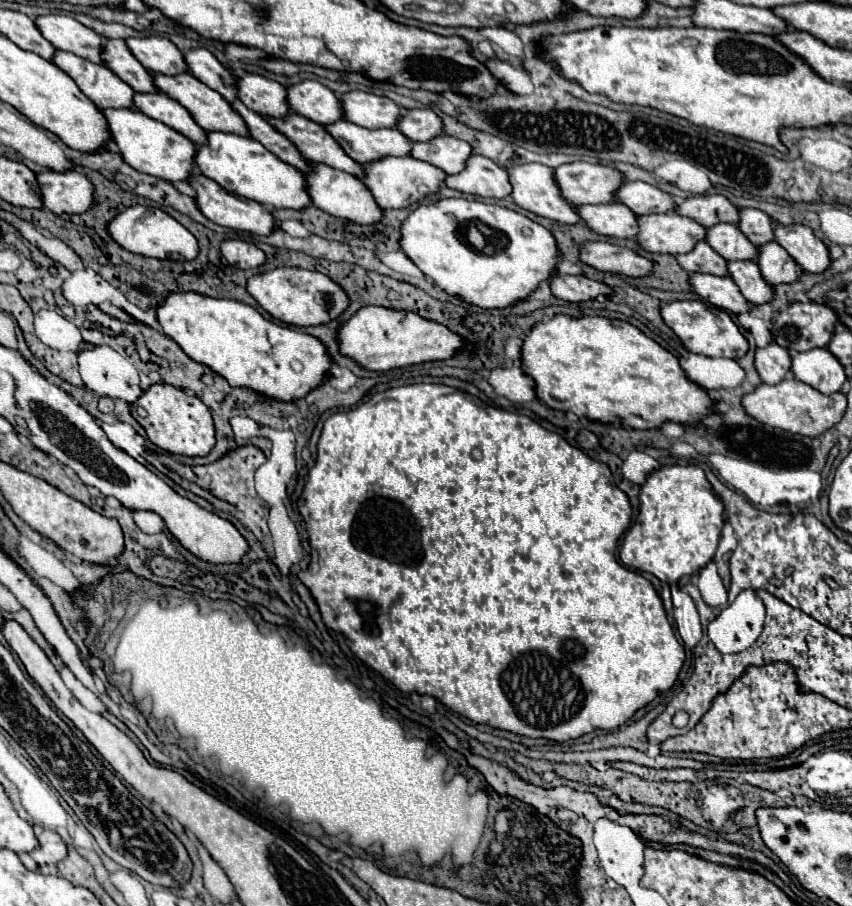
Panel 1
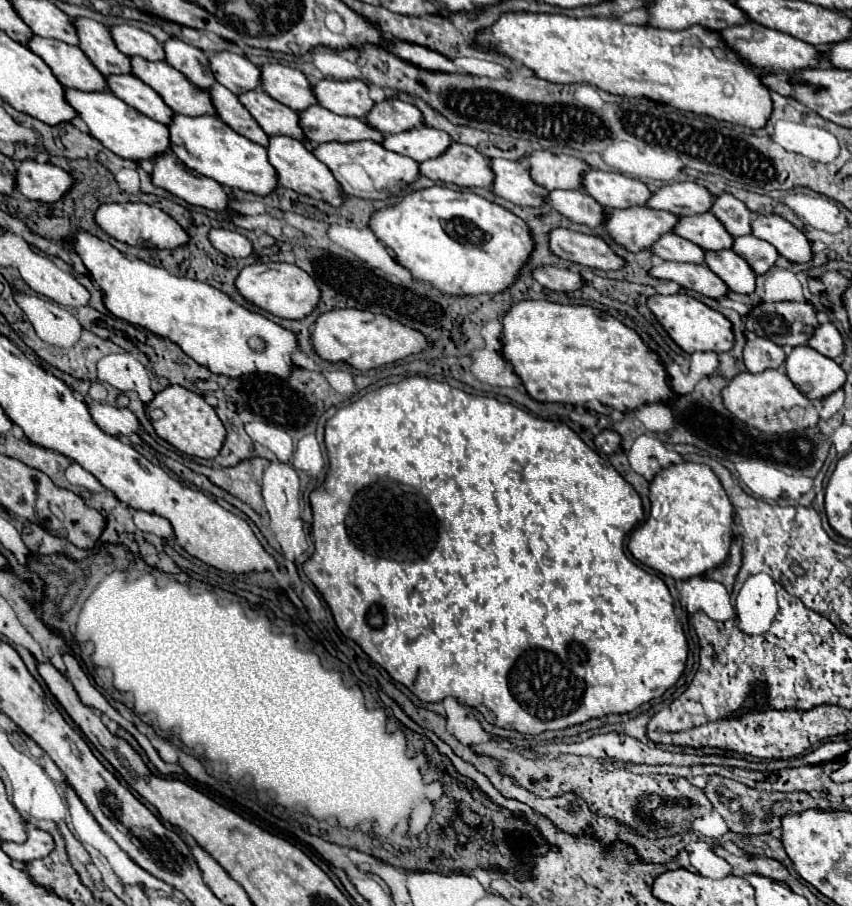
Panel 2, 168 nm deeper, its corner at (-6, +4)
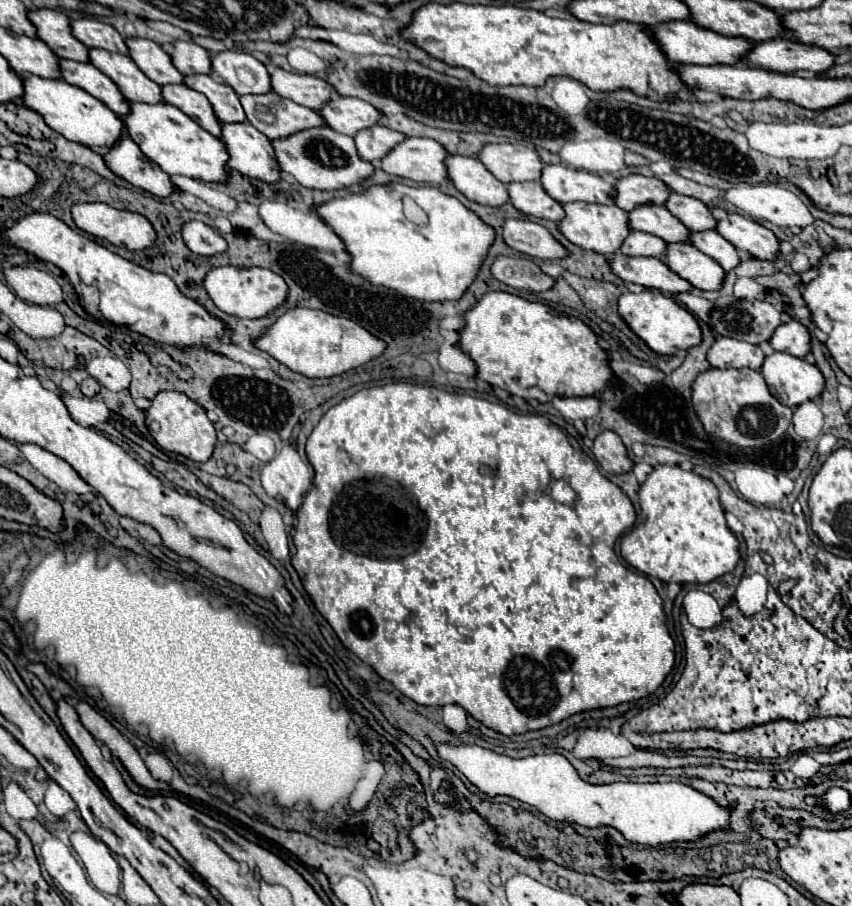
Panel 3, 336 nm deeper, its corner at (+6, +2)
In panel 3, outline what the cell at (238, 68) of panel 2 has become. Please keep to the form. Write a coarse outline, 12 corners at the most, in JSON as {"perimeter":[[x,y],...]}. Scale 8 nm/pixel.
{"perimeter":[[174,41],[172,65],[182,75],[210,75],[210,53]]}

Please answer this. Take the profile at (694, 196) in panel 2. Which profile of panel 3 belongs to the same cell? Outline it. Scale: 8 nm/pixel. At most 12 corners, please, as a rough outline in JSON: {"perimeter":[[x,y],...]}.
{"perimeter":[[640,173],[620,177],[614,205],[662,205],[670,189]]}

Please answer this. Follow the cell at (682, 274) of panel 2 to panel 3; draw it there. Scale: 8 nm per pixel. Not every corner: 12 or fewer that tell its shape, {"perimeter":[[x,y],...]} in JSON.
{"perimeter":[[606,257],[610,271],[626,283],[664,293],[692,285],[656,257]]}

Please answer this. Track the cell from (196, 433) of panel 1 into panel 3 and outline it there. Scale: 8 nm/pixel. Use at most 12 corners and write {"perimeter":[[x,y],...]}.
{"perimeter":[[162,391],[146,411],[164,451],[208,461],[216,429],[184,393]]}

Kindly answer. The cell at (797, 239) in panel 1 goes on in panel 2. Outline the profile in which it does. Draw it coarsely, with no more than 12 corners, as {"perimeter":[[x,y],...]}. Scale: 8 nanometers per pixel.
{"perimeter":[[758,215],[752,233],[792,263],[812,261],[812,243],[790,221]]}

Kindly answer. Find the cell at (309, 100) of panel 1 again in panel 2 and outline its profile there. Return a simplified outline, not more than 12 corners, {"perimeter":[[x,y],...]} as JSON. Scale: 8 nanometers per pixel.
{"perimeter":[[284,65],[262,67],[262,89],[294,111],[318,105],[310,79]]}

